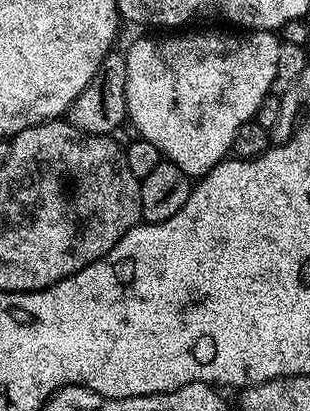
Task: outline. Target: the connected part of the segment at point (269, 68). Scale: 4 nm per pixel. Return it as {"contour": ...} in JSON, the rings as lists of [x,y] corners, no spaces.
{"contour":[[[254,30],[251,32],[232,32],[236,34],[184,34],[188,32],[176,32],[173,38],[136,38],[132,47],[126,50],[126,96],[128,104],[128,118],[136,125],[135,133],[139,137],[150,140],[154,148],[160,150],[161,155],[167,161],[172,162],[189,178],[196,180],[210,173],[217,164],[229,157],[234,144],[234,132],[242,128],[242,124],[253,121],[258,112],[262,100],[272,90],[272,81],[278,72],[278,48],[281,39],[271,30]]]}

